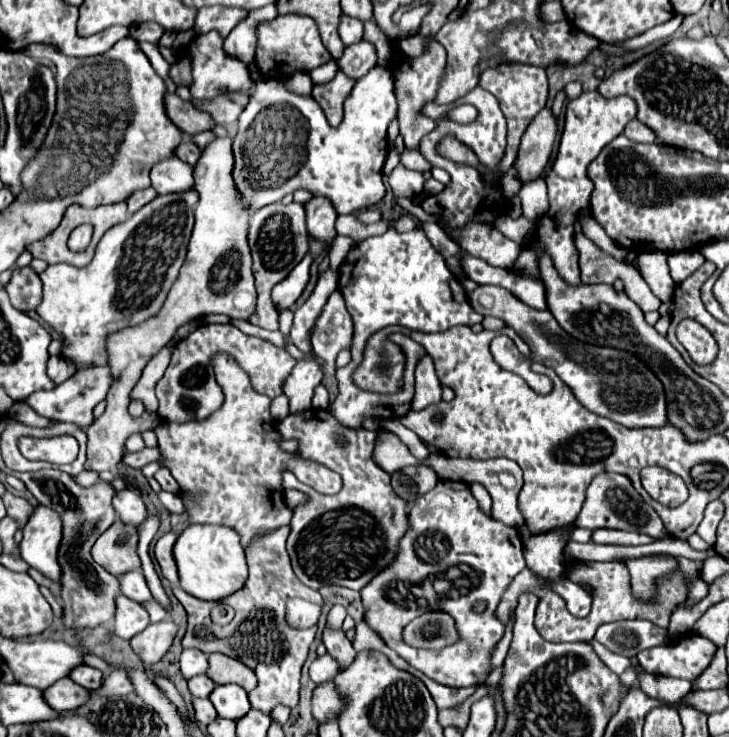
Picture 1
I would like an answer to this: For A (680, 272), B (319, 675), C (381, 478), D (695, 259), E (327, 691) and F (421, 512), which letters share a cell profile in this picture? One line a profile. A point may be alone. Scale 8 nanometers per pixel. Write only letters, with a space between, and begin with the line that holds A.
A D
B
C
E
F

